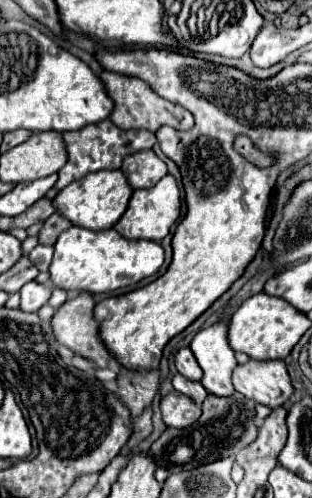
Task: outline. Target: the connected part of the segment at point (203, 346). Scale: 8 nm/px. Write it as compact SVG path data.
M230 305L226 309L224 323L216 323L212 327L202 329L190 343L190 349L194 351L204 371L202 385L206 387L208 393L214 393L216 397L230 397L236 391L232 385L232 371L238 363L226 337L230 317L236 309L238 305Z

